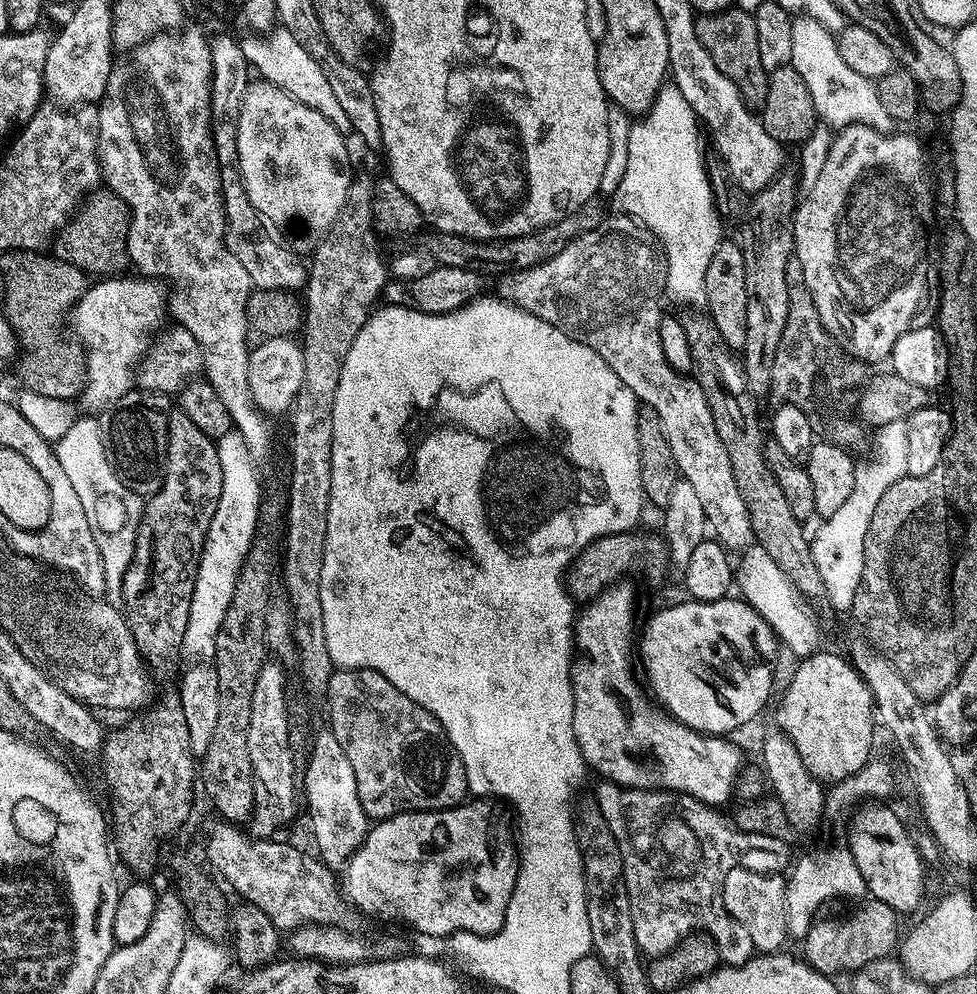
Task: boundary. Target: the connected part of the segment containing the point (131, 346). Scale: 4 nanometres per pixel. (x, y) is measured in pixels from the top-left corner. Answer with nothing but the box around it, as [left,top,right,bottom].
[70,278,166,414]

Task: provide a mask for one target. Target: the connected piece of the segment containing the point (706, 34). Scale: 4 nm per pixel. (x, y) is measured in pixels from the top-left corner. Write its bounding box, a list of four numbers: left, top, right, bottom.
[696,6,770,110]

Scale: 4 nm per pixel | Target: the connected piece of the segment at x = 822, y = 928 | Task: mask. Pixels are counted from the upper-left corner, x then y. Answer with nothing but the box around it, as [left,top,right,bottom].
[802,899,902,977]

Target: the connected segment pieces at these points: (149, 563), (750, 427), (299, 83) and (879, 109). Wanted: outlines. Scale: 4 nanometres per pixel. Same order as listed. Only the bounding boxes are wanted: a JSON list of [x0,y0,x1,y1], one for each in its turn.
[[122,411,222,676],[682,311,826,605],[240,26,352,134],[790,14,894,132]]

